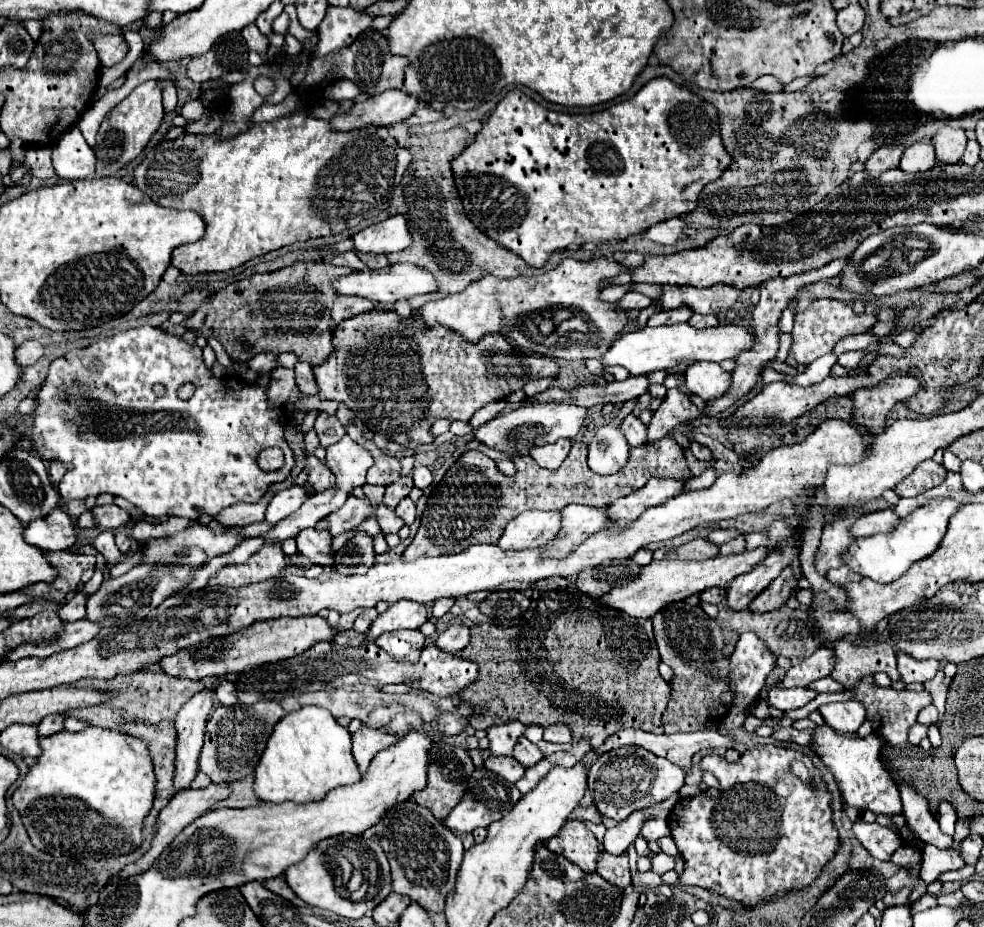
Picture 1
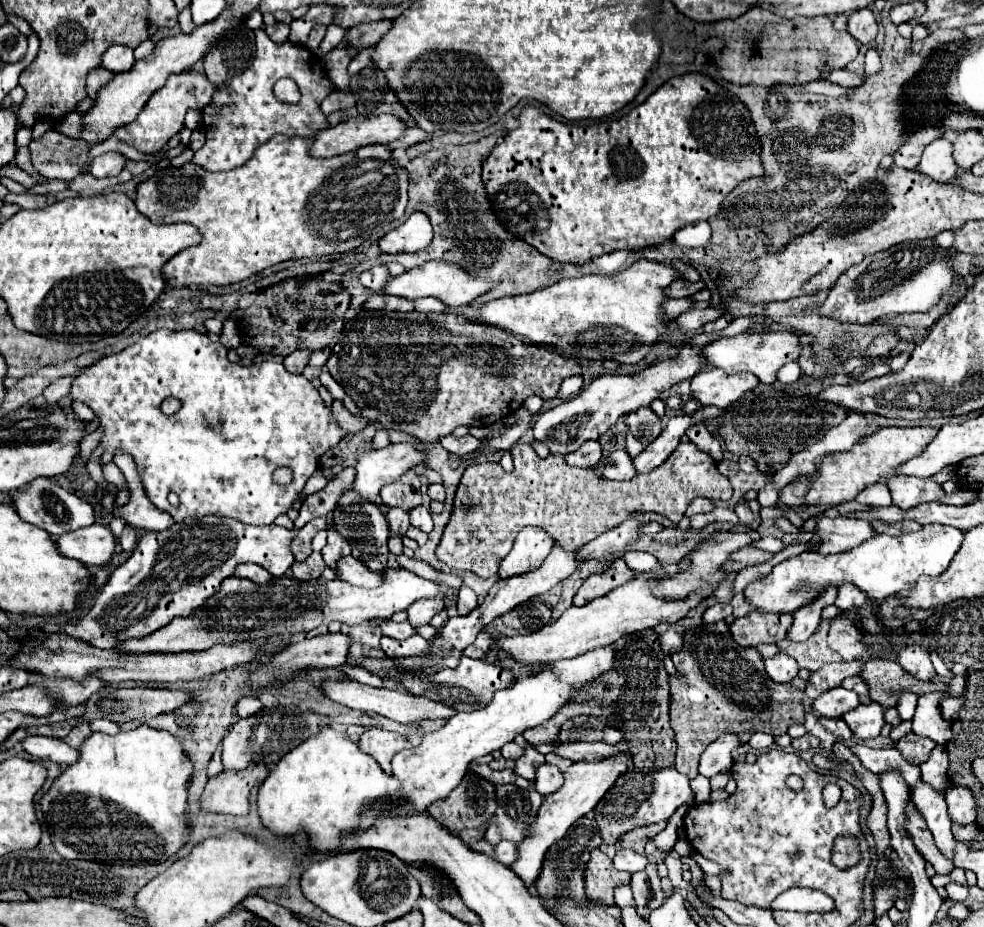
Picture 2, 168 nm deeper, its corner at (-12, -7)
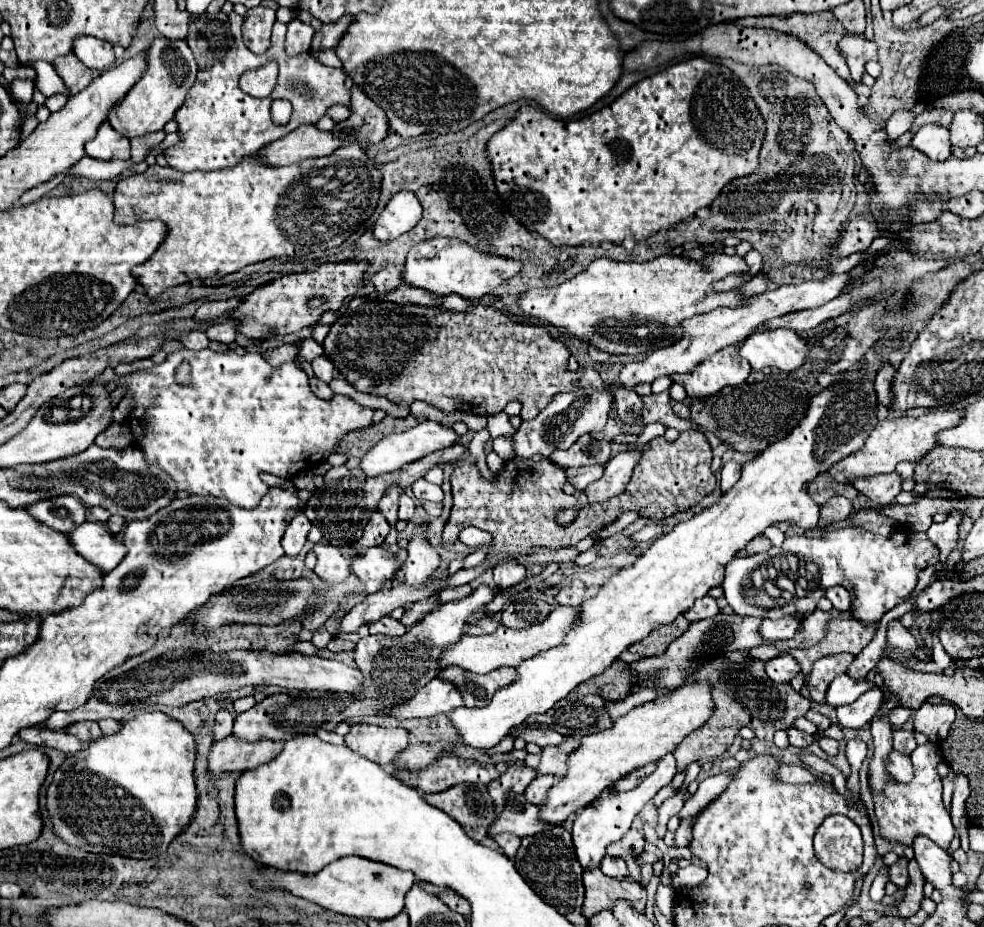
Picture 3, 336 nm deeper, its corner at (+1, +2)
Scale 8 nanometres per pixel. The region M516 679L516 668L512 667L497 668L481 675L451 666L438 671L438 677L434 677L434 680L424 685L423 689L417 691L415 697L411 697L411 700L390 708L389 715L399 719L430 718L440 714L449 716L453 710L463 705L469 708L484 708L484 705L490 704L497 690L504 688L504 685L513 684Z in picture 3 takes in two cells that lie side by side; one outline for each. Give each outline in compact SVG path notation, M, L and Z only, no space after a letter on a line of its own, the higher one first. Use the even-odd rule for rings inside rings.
M451 666L446 670L438 671L438 678L455 684L462 694L464 706L484 708L484 705L490 704L494 693L504 688L504 685L513 684L517 675L516 668L512 667L497 668L481 675Z
M434 677L411 700L390 708L389 715L399 719L430 718L440 714L449 716L463 705L462 694L455 684Z

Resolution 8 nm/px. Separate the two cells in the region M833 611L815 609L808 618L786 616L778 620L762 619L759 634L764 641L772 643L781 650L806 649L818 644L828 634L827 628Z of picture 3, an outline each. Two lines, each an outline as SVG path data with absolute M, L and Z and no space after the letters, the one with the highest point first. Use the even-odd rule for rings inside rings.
M815 609L808 618L802 619L797 633L793 638L782 641L772 641L772 643L781 650L790 649L806 649L807 647L818 644L822 638L828 634L827 628L829 620L831 620L833 611Z
M786 616L778 620L762 619L759 634L764 641L782 641L793 638L802 619L796 616Z

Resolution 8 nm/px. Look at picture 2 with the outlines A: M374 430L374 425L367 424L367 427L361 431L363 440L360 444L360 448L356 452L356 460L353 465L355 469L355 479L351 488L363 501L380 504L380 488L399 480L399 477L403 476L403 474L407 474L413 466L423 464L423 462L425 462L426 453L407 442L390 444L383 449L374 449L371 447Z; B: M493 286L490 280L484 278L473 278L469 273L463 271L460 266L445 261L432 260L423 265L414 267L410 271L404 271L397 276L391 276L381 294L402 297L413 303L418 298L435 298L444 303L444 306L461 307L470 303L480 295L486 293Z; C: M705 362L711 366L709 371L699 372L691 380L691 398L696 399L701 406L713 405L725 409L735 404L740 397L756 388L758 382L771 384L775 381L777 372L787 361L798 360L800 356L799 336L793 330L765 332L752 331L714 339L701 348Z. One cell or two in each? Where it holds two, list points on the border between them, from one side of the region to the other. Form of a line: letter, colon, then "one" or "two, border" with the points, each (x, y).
A: one
B: one
C: two, border (711, 368), (716, 366), (728, 373), (749, 371), (759, 381)

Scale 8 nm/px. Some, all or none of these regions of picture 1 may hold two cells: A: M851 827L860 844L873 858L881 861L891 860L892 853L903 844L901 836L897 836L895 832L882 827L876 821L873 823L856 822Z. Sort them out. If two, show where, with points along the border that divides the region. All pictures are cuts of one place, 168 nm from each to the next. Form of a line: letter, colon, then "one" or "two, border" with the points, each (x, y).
A: one

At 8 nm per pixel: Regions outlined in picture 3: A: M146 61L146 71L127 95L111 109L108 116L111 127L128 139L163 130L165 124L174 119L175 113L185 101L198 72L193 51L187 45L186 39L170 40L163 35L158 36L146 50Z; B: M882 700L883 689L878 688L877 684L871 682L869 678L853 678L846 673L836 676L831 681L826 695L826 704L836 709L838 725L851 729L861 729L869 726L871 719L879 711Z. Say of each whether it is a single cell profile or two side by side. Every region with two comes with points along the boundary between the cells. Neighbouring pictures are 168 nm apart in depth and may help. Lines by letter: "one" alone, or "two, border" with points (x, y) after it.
A: one
B: two, border (876, 687), (868, 689), (851, 703), (838, 705), (835, 708)

